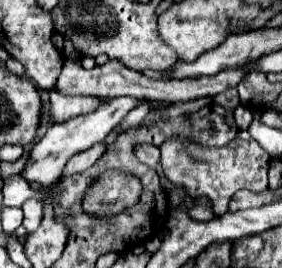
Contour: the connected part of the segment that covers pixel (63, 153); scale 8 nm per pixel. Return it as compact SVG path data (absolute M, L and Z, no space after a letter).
M136 96L106 98L106 104L102 104L102 108L96 108L94 112L90 112L90 114L86 114L86 116L76 116L74 120L68 120L66 124L54 124L54 126L46 132L46 136L34 144L32 154L30 154L30 160L28 160L26 170L22 172L22 176L24 176L28 182L34 180L34 182L40 182L40 184L44 184L44 186L50 186L50 184L58 182L58 180L62 178L62 170L64 170L66 162L68 162L74 154L78 154L78 152L82 152L82 150L86 150L86 148L90 148L90 146L102 142L102 140L106 138L106 134L108 134L112 128L116 128L116 126L126 118L126 114L128 114L130 110L138 108L138 106L144 104L144 102L146 102L146 98L136 98Z

